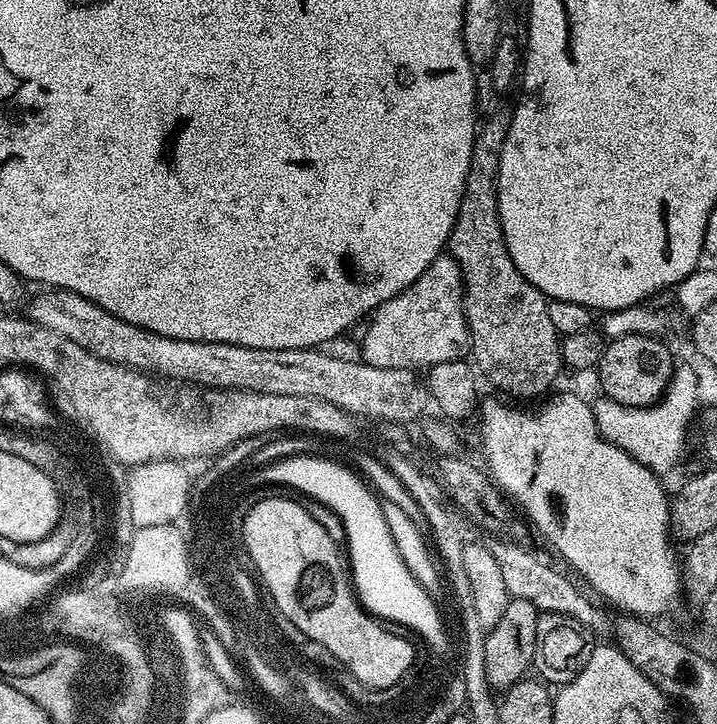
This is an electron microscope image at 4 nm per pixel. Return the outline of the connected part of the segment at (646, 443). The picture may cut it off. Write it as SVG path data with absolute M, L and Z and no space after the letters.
M684 364L675 369L668 388L656 403L648 408L624 408L618 402L600 398L592 404L592 413L596 425L604 439L626 450L642 466L651 472L665 474L680 460L684 452L684 439L688 436L688 427L692 424L692 415L696 412L696 403L700 400L700 380L690 365Z

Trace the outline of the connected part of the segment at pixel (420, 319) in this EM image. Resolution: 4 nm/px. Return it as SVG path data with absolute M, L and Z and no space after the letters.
M441 254L406 290L382 302L366 324L366 338L359 341L359 359L370 366L427 370L436 363L459 360L469 351L467 318L464 313L464 282L459 264L449 254Z

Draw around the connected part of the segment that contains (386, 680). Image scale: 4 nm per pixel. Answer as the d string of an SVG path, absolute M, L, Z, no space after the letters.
M282 498L257 499L247 509L247 516L244 517L243 541L263 587L277 604L278 610L294 626L298 626L302 636L325 647L341 663L345 671L368 689L390 687L398 682L410 661L407 642L400 640L399 631L384 632L385 625L377 617L369 614L360 603L350 583L345 561L344 564L340 561L341 549L307 513L303 503Z

